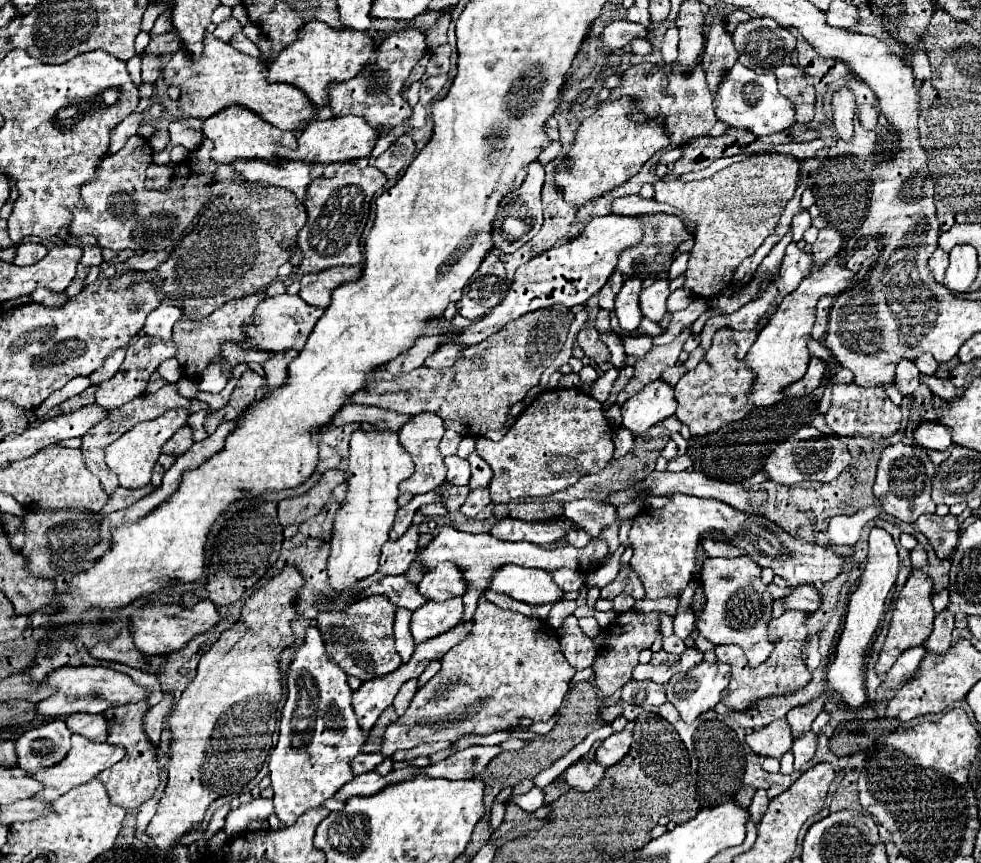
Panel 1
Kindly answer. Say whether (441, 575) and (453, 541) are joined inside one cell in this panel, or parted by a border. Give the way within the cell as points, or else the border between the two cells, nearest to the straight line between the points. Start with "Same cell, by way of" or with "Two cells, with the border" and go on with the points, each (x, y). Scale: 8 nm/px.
Two cells, with the border (428, 569), (435, 568), (439, 563), (444, 562), (459, 564), (459, 567), (462, 567), (464, 579), (469, 584), (469, 588), (462, 597)

